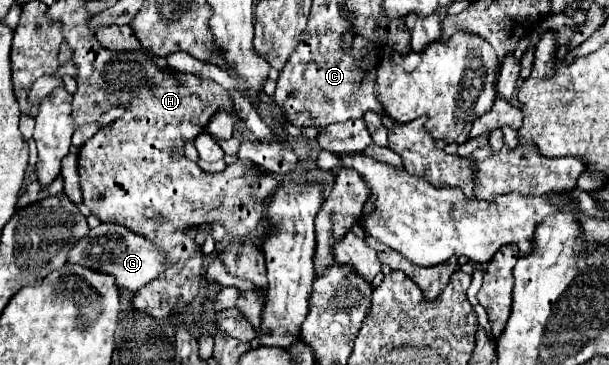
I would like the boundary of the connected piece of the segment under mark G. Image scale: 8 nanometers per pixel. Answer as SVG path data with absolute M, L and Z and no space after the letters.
M101 223L99 227L91 229L69 251L67 263L75 263L93 271L113 275L117 287L129 289L129 291L141 289L151 279L155 279L161 273L161 269L165 269L165 261L161 261L161 253L157 253L157 247L153 245L153 241L145 241L145 237L137 237L135 233L129 233L129 229L117 223Z

